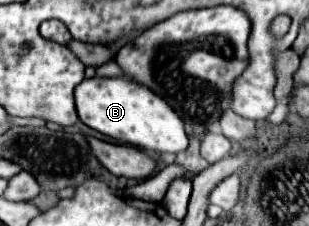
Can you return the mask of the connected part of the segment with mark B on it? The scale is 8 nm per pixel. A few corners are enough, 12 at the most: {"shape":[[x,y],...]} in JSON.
{"shape":[[83,79],[79,119],[113,139],[179,153],[181,117],[149,87]]}

